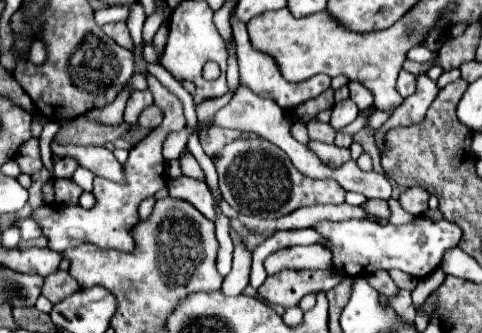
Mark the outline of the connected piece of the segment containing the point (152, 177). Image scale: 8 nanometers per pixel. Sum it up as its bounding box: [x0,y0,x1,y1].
[31,76,185,252]

